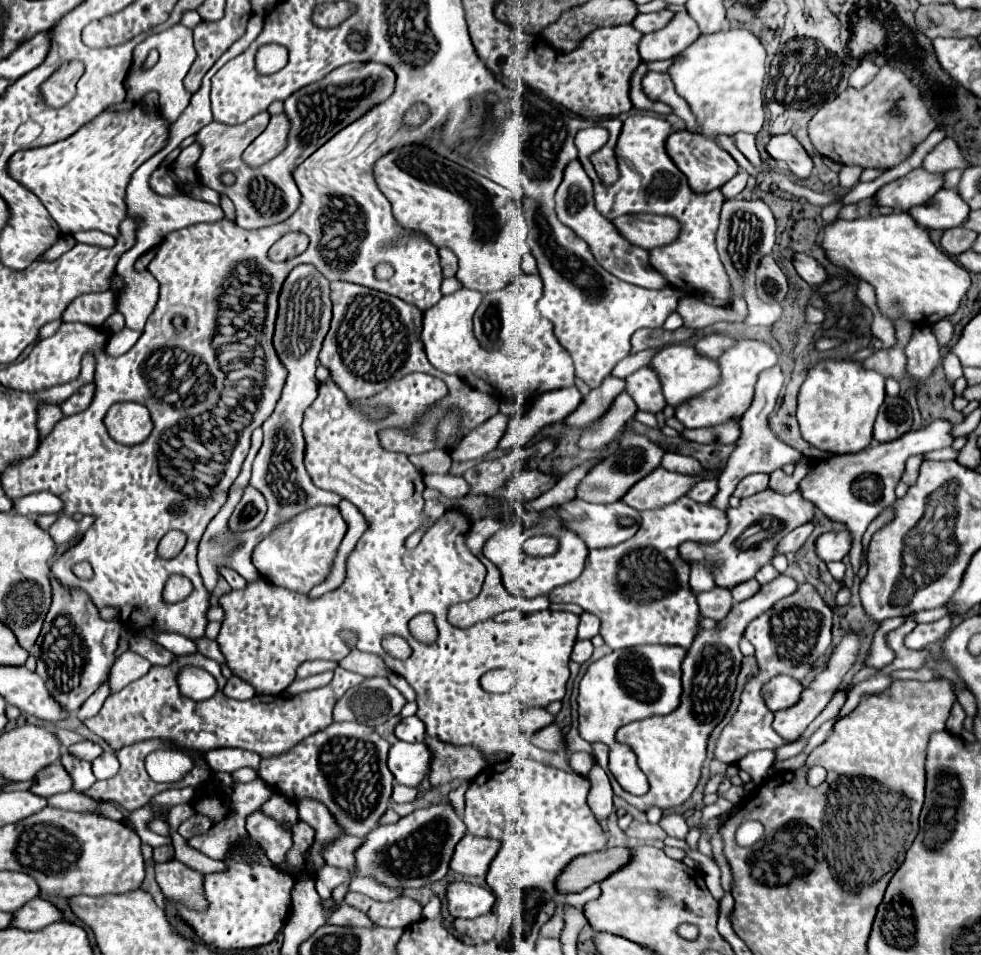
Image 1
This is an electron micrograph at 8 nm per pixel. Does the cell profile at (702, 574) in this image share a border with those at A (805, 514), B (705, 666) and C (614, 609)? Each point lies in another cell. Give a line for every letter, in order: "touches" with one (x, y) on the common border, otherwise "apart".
A: touches (708, 562)
B: apart
C: touches (689, 579)

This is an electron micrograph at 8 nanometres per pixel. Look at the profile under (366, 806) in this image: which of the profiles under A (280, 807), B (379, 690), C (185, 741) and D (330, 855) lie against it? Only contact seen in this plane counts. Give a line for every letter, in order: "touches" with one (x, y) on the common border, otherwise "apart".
A: touches (285, 796)
B: touches (356, 721)
C: touches (298, 743)
D: touches (353, 835)

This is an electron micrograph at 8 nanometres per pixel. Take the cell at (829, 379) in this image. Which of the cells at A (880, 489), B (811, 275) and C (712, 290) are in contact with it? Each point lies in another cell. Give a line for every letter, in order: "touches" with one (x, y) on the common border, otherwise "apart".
A: touches (851, 452)
B: apart
C: apart

